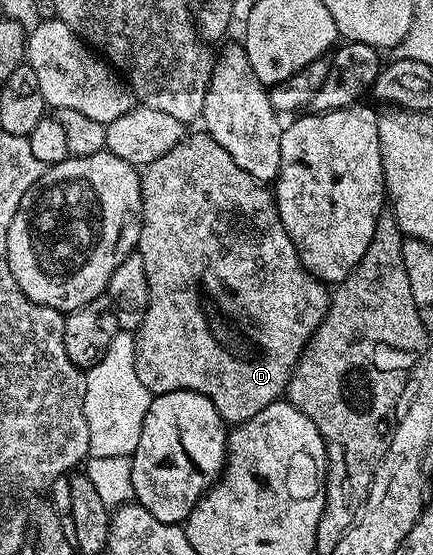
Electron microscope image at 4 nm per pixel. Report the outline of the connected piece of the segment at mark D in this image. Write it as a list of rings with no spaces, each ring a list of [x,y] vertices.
[[[200,132],[192,138],[191,135],[184,137],[183,141],[165,156],[161,156],[153,164],[145,167],[139,183],[143,197],[143,213],[141,225],[138,227],[140,230],[137,253],[145,264],[145,276],[149,280],[149,308],[145,312],[145,320],[141,320],[135,334],[137,376],[153,396],[178,390],[192,390],[211,401],[224,422],[238,424],[249,420],[257,416],[261,408],[280,401],[286,395],[287,386],[291,382],[291,376],[295,373],[299,359],[303,357],[311,337],[323,322],[323,317],[327,315],[328,287],[313,277],[301,264],[297,248],[293,240],[289,240],[289,232],[285,232],[285,224],[281,224],[281,216],[275,206],[272,191],[264,183],[253,180],[253,176],[249,176],[245,168],[237,168],[233,156],[229,156],[229,152],[225,152],[225,148],[221,148],[221,144],[217,144],[217,140],[213,140],[210,134]]]

